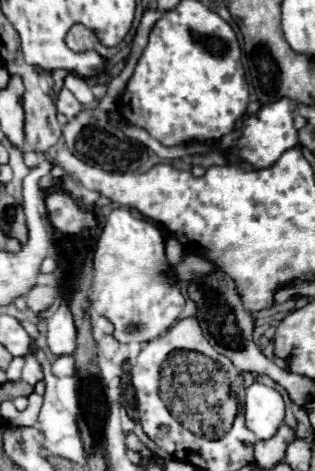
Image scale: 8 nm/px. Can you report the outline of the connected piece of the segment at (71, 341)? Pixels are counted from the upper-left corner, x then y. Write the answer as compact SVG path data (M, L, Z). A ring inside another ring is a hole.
M66 303L58 307L58 311L46 321L48 323L48 347L56 357L74 355L76 351L76 327L72 313Z

